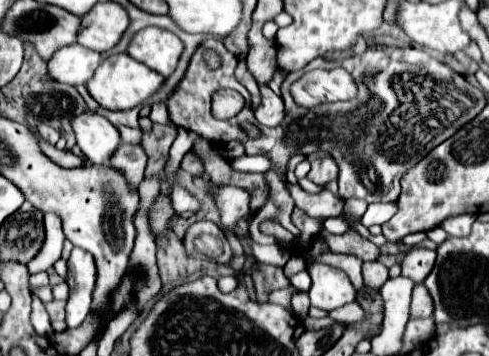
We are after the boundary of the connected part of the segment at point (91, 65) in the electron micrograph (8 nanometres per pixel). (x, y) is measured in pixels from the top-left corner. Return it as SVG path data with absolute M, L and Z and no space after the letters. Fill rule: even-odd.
M73 43L71 47L61 47L55 55L51 55L47 61L47 73L59 83L85 85L99 63L101 55L97 51Z

